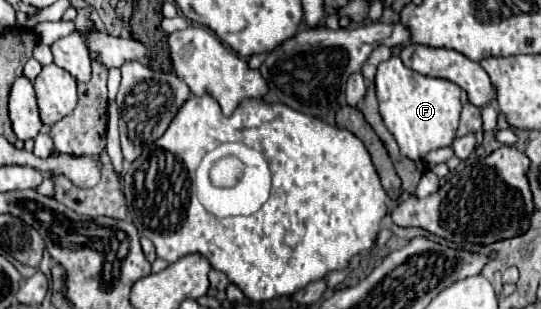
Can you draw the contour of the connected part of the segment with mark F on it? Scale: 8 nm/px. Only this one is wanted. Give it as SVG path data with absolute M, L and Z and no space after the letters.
M392 55L388 61L378 65L376 71L376 97L380 103L380 115L394 135L400 151L408 159L424 159L426 153L452 145L460 121L462 89L446 79L434 79L420 75L400 61L400 57Z

